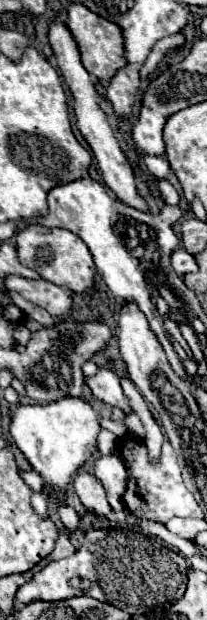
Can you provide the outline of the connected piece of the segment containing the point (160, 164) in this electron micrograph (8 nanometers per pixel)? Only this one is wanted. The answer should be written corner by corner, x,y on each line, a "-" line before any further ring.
144,157
144,163
146,163
146,169
158,179
168,179
172,175
170,163
162,157

